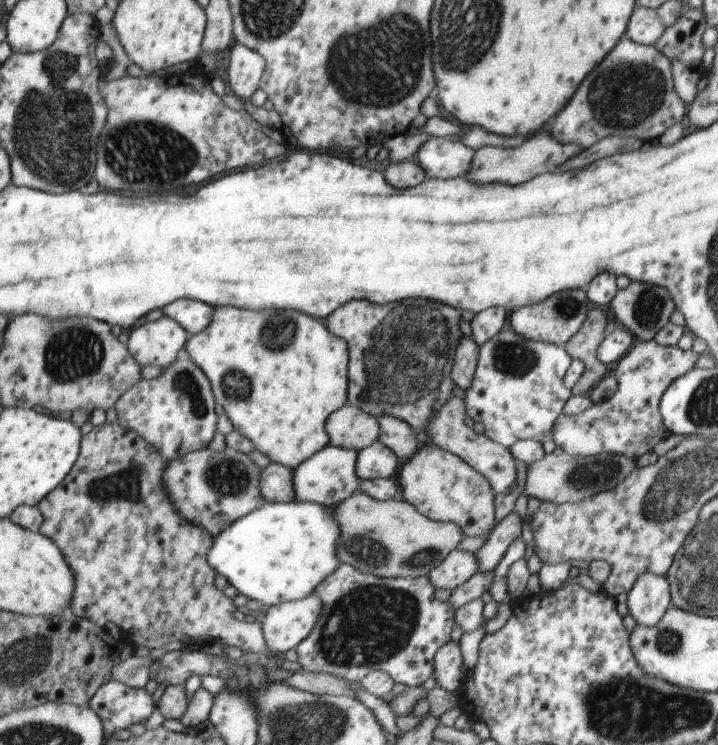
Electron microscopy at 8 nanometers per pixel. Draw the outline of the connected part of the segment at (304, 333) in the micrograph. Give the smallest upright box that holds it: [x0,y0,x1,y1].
[184,307,349,468]

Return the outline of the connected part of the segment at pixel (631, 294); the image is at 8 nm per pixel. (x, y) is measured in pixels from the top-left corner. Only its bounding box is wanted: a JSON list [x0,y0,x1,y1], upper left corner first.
[608,281,677,341]

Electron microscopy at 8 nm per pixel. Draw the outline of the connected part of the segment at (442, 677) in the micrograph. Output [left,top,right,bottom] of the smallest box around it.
[433,640,465,692]

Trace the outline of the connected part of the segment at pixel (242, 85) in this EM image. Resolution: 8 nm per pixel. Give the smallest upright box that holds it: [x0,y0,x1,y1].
[227,43,265,101]

